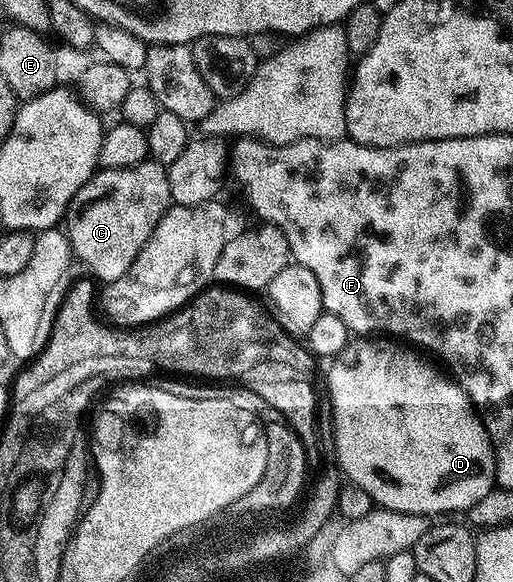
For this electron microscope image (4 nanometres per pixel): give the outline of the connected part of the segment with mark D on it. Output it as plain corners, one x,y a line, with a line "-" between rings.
355,338
330,361
331,369
325,372
325,382
327,378
327,392
331,395
331,416
335,419
335,456
339,459
337,468
342,475
352,485
365,490
380,509
435,518
438,517
438,512
459,512
462,508
463,511
469,510
477,502
481,502
481,498
492,492
496,487
495,447
491,445
487,428
463,387
455,383
450,375
442,376
433,365
426,364
418,354
420,355
418,351
387,338

